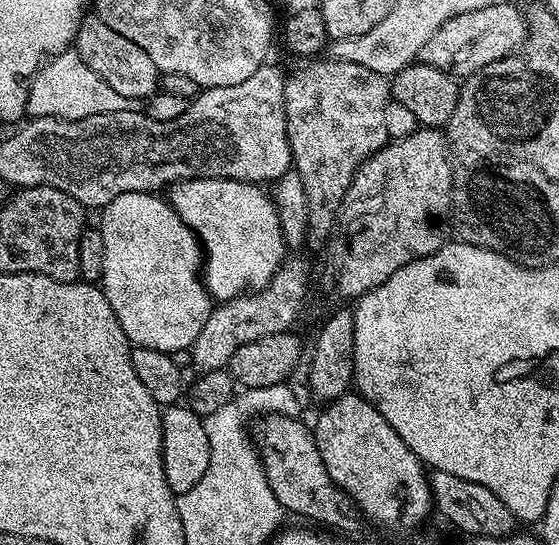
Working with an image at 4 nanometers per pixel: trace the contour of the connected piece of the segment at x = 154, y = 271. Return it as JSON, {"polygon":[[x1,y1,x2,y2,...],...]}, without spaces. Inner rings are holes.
{"polygon":[[149,191,121,193,121,197,113,197,113,201,109,201,109,205,102,208,100,215,103,216,97,220,97,226,101,233,101,241,105,241,105,265,103,266,101,276,101,286,105,297,109,301,109,305,113,309,113,313,117,317,117,321,121,321,121,329,125,329,125,337,132,345,144,347,145,349,157,349,158,351,166,351,168,353,180,353,179,351,186,352,193,345,193,341,197,341,197,333,201,333,201,328,205,325,205,321,209,321,209,313,213,306,213,300,200,275,201,244,199,238,192,233,189,225,174,211,170,202,166,198,159,198,163,197]]}

